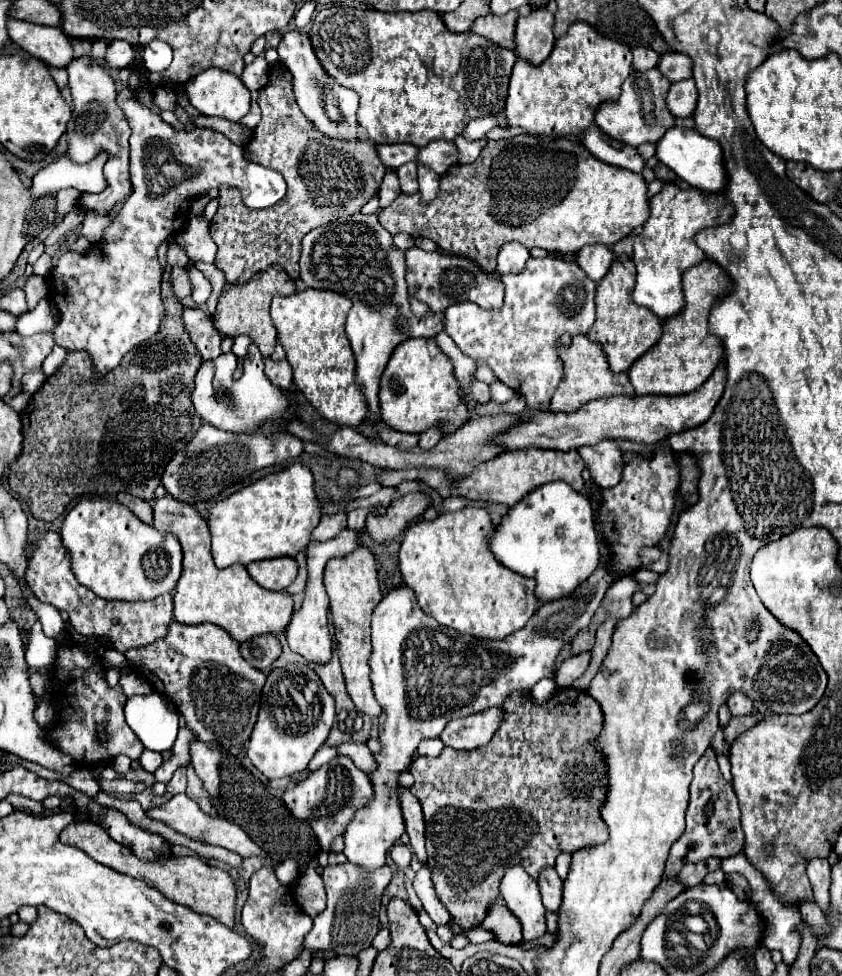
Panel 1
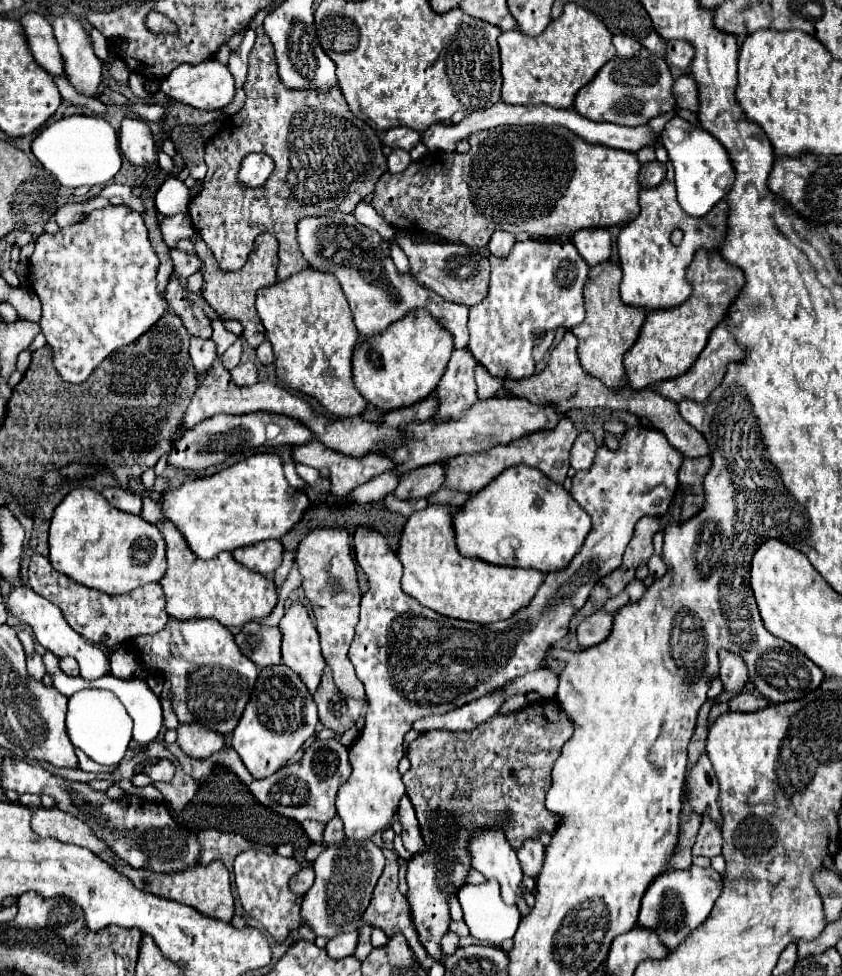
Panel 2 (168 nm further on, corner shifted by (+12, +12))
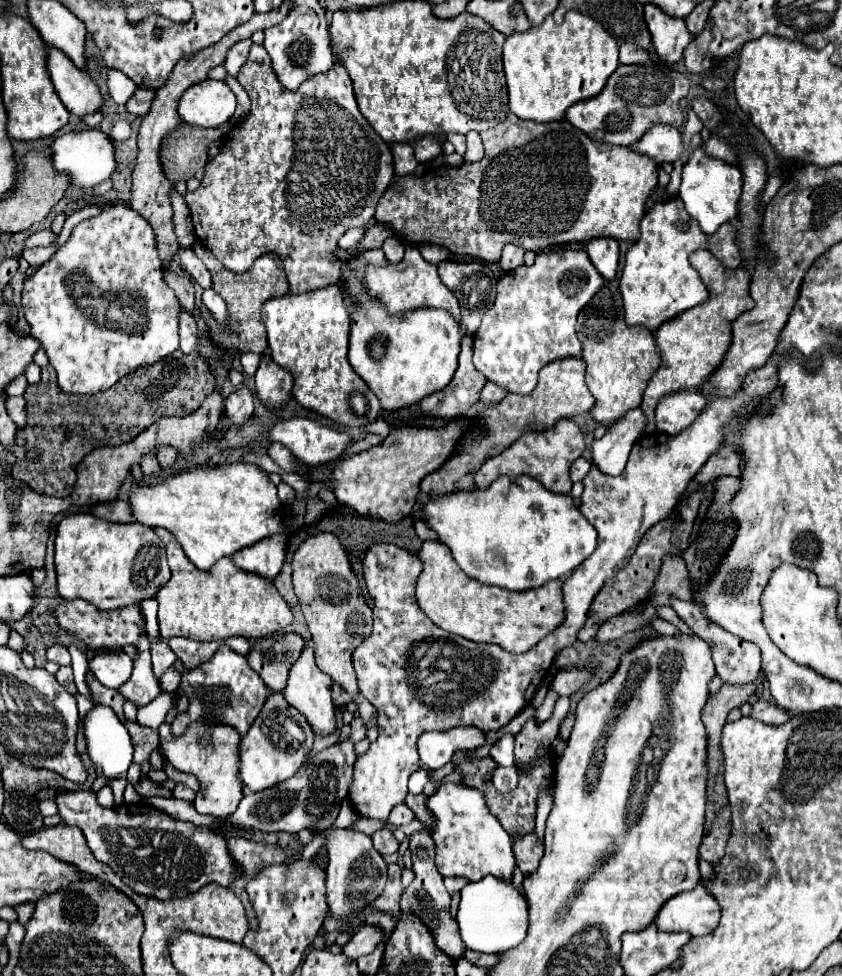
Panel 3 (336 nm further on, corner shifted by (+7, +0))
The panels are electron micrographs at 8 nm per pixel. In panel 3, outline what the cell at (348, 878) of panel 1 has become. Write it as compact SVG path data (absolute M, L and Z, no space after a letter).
M326 830L324 832L324 848L328 850L328 866L326 866L326 900L330 914L348 920L352 914L364 912L384 890L388 874L384 858L374 850L372 838L362 832L352 830Z

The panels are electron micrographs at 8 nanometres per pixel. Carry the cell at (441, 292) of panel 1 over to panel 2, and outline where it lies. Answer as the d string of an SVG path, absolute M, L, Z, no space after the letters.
M397 234L395 240L407 254L411 262L411 272L421 286L441 294L445 300L459 302L465 306L475 306L481 300L485 300L489 290L489 260L485 252L467 248L465 244L449 244L449 242L415 244L403 234Z

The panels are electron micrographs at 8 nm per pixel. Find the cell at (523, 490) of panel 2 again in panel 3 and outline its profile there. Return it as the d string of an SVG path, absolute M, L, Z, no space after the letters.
M522 474L522 476L500 476L496 482L490 484L490 488L486 490L472 490L472 492L454 492L454 494L444 494L444 496L434 496L426 506L424 506L424 512L426 512L426 522L432 530L436 530L440 542L444 542L450 550L452 550L452 556L456 560L456 564L474 580L482 582L482 584L490 584L490 586L500 586L500 588L506 588L506 590L530 590L530 588L538 588L550 580L558 580L558 578L566 578L570 572L574 572L574 568L584 560L588 558L588 554L596 548L596 542L598 542L598 534L596 534L596 528L592 524L588 524L588 520L584 520L584 516L580 516L580 510L574 506L572 498L570 496L556 496L552 492L548 492L538 480Z

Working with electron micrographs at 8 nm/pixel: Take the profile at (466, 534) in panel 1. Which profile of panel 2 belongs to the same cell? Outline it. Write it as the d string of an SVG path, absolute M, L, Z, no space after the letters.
M427 506L425 510L411 514L407 520L397 550L403 564L403 590L423 606L449 618L477 624L511 618L519 608L525 608L533 600L543 582L543 574L463 558L455 546L453 514L455 508L449 506Z

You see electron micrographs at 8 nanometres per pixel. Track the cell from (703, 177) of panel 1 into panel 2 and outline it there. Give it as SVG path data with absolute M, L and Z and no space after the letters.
M675 116L661 134L661 144L669 152L669 160L675 168L675 186L681 208L695 218L705 216L733 185L735 170L725 148L701 126L691 126L683 118Z

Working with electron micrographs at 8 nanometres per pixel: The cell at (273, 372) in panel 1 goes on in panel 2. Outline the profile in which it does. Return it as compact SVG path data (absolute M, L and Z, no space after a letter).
M253 362L239 364L231 370L231 380L235 386L251 386L257 382L257 366Z

